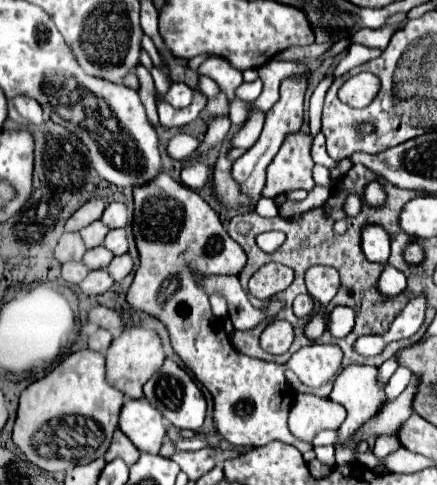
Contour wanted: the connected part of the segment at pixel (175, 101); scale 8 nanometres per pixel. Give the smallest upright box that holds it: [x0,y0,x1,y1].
[156,83,192,109]

